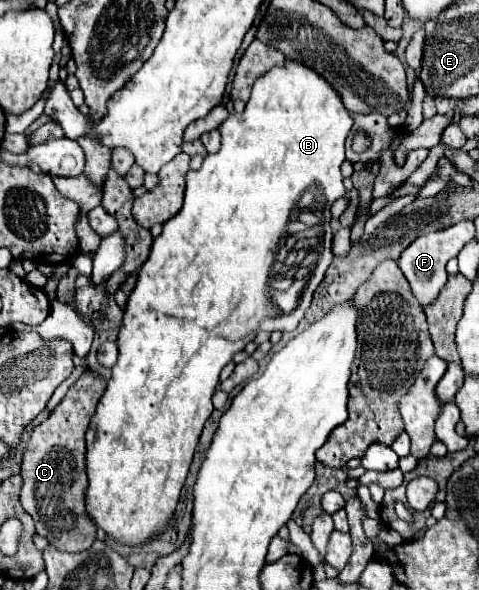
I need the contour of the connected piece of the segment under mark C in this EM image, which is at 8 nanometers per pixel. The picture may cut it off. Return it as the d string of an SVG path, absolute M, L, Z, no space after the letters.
M85 372L69 388L51 416L33 428L33 434L23 448L21 506L35 520L37 534L45 536L57 550L83 552L89 550L95 540L97 528L85 512L85 428L95 414L105 386L107 382L101 376Z

